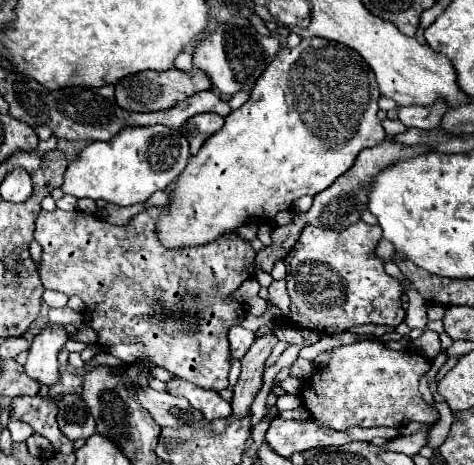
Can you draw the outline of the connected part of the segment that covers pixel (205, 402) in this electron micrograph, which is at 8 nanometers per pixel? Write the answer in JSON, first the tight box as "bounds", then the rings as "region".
{"bounds":[166,378,232,420],"region":[[[172,378],[170,382],[166,382],[166,392],[170,392],[172,396],[186,398],[192,404],[192,408],[196,408],[198,412],[204,414],[206,420],[226,418],[226,416],[232,414],[230,402],[220,398],[218,392],[202,390],[202,388],[194,386],[192,382],[186,382],[186,380],[180,380],[180,378]]]}

